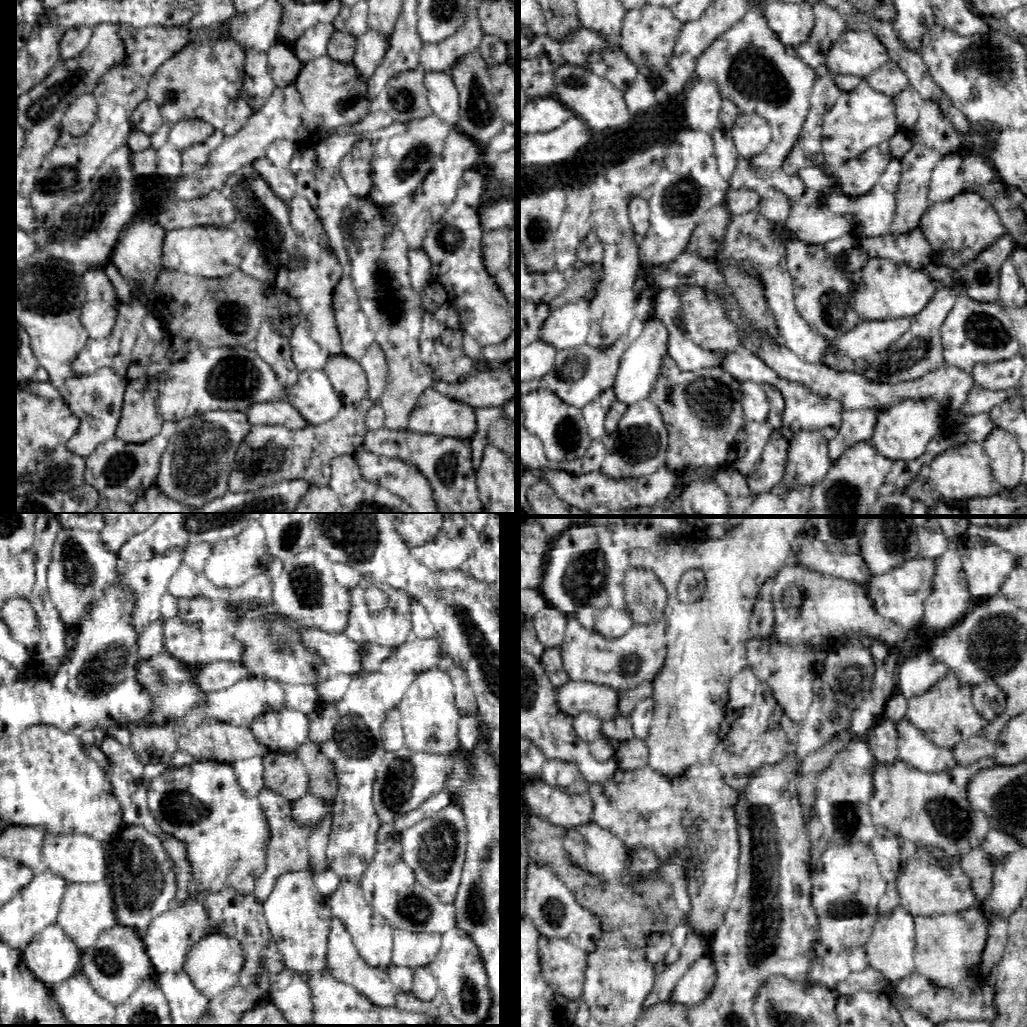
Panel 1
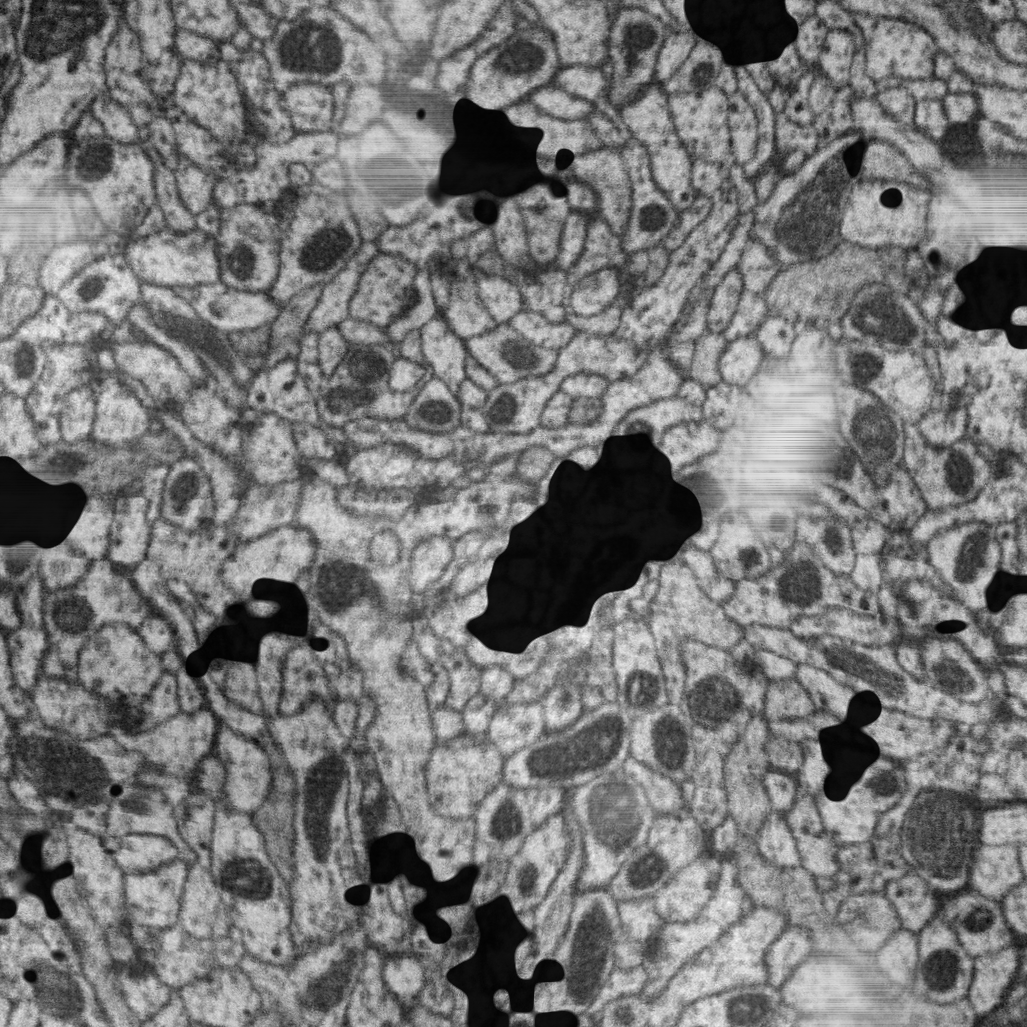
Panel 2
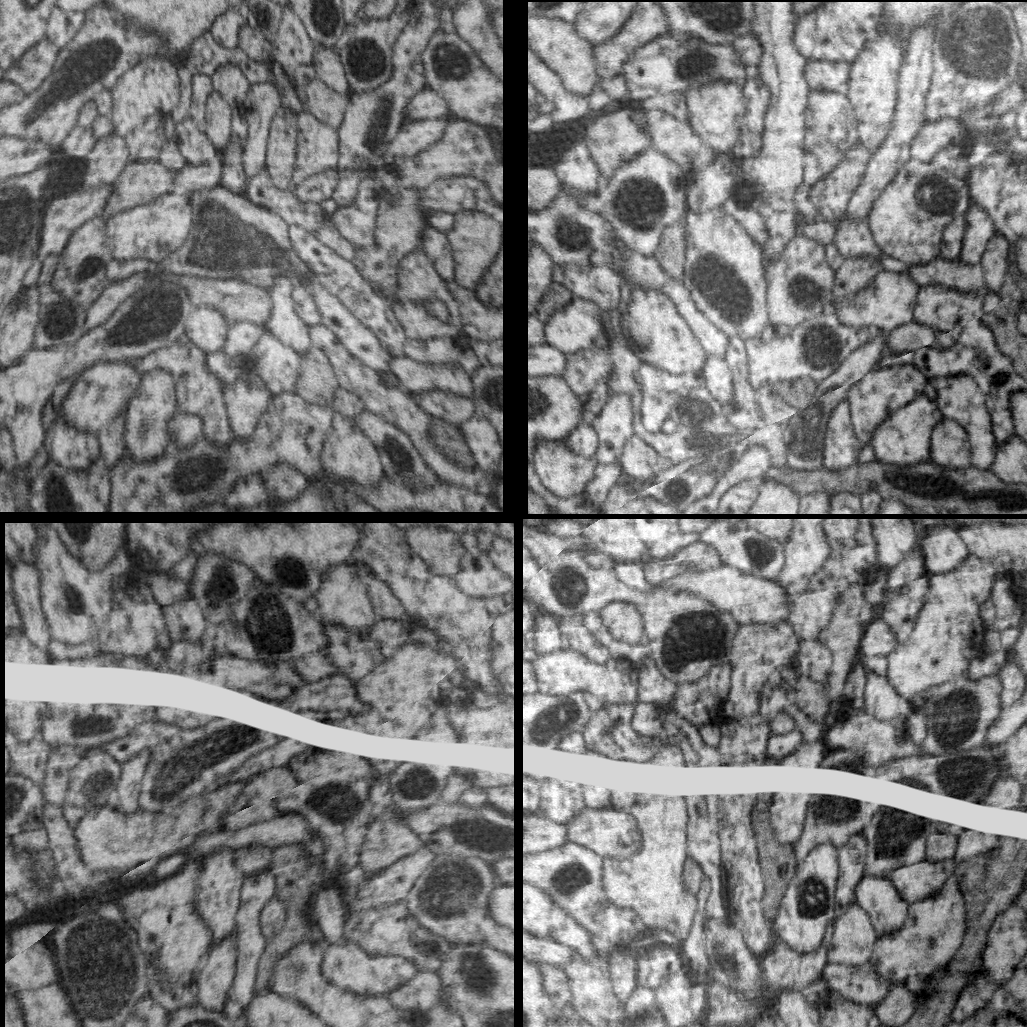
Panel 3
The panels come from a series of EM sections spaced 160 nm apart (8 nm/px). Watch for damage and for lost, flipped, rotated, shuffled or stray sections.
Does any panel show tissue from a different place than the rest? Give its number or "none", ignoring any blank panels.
none

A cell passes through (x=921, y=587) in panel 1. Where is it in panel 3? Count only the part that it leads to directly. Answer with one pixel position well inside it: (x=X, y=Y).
(x=855, y=568)

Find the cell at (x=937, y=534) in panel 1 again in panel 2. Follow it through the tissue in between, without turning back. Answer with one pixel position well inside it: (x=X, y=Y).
(x=154, y=480)

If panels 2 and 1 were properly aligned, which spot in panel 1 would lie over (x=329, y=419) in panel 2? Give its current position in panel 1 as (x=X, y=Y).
(x=750, y=451)

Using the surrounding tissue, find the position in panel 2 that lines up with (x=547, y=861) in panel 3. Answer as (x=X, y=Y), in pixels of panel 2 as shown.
(x=534, y=800)

